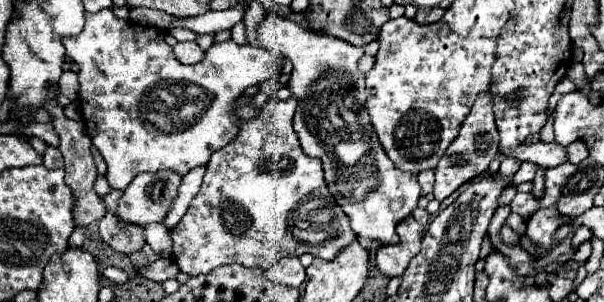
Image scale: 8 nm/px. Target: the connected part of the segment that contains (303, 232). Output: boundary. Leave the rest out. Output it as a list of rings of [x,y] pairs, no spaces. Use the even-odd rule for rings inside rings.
[[[294,95],[286,101],[272,101],[264,105],[264,111],[260,111],[258,117],[242,121],[240,133],[232,143],[212,155],[206,165],[204,183],[198,195],[192,199],[180,223],[170,231],[174,241],[172,259],[182,273],[202,275],[226,263],[270,269],[284,257],[300,257],[304,253],[332,261],[338,251],[358,239],[358,235],[350,227],[350,219],[336,205],[324,183],[322,161],[312,159],[302,151],[300,141],[292,129],[294,111]]]

